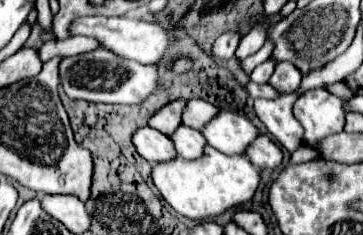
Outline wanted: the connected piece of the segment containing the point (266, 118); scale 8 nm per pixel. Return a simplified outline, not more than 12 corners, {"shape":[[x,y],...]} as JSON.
{"shape":[[297,98],[255,100],[255,114],[289,152],[305,144]]}

